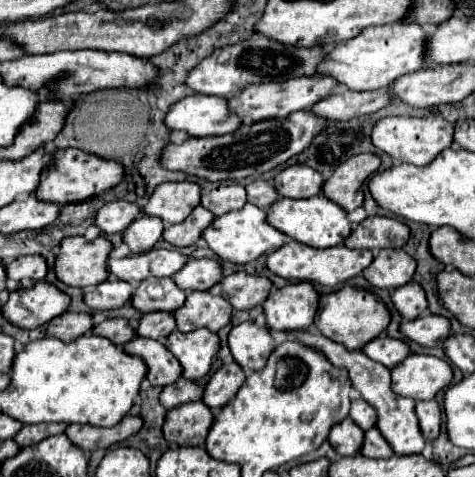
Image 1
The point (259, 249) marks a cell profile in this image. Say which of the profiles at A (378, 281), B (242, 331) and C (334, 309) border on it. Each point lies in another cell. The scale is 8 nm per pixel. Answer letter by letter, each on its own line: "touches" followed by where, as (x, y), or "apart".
A: apart
B: apart
C: apart

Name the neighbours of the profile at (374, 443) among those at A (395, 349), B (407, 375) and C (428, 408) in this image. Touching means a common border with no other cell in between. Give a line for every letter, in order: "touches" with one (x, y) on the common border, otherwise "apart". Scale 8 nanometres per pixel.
A: apart
B: apart
C: apart

